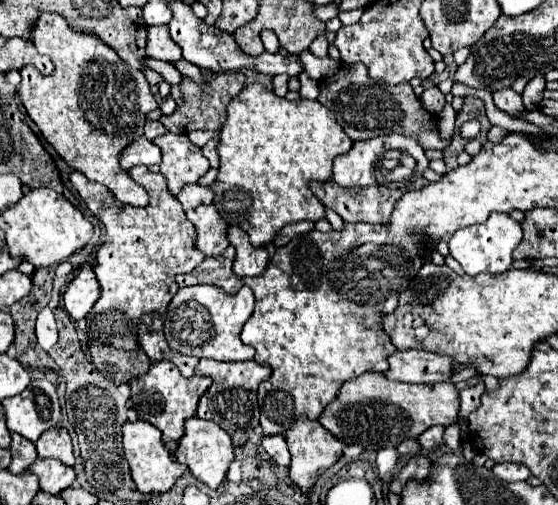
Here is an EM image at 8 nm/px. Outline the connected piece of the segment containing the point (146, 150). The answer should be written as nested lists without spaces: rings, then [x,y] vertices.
[[[140,137],[140,139],[132,141],[132,143],[124,149],[124,153],[120,155],[120,165],[122,165],[122,169],[126,169],[126,171],[130,171],[130,169],[136,167],[136,165],[152,167],[152,165],[156,165],[158,161],[162,161],[160,149],[158,149],[152,141],[148,141],[146,137]]]

